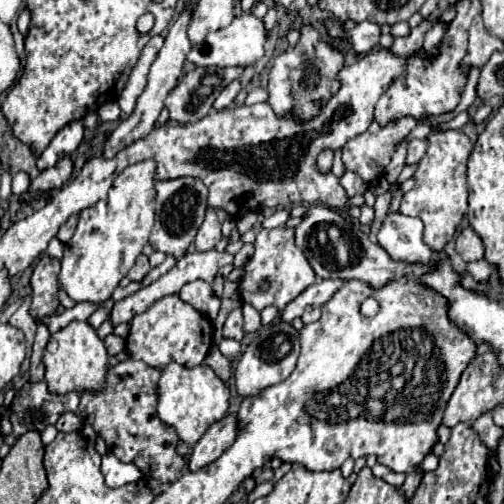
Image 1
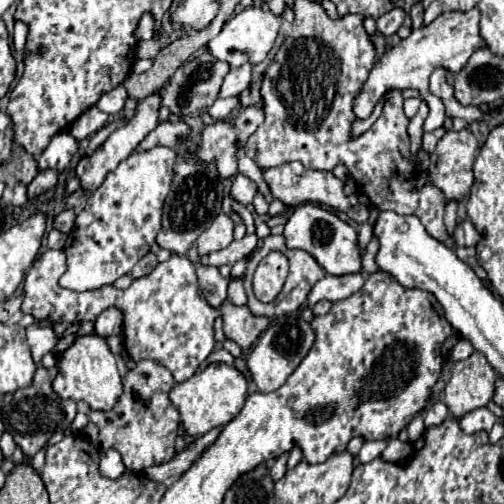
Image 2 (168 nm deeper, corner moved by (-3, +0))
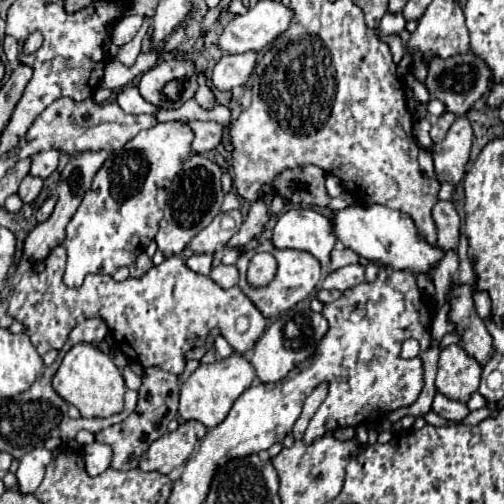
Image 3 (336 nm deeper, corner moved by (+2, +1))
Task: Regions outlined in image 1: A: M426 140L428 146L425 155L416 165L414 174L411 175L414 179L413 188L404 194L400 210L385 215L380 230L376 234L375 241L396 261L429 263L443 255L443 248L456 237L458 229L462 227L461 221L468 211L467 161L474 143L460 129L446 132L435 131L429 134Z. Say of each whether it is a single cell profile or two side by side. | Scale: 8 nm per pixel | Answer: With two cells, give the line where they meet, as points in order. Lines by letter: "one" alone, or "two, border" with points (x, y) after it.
A: two, border (398, 211), (421, 220), (422, 241), (435, 257)

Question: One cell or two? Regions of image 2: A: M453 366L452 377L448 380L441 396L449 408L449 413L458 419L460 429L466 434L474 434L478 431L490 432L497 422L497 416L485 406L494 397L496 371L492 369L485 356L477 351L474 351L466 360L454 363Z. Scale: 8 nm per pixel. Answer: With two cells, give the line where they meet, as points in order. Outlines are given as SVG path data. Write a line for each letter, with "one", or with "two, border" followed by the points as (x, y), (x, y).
A: two, border (484, 407), (476, 407), (457, 418)

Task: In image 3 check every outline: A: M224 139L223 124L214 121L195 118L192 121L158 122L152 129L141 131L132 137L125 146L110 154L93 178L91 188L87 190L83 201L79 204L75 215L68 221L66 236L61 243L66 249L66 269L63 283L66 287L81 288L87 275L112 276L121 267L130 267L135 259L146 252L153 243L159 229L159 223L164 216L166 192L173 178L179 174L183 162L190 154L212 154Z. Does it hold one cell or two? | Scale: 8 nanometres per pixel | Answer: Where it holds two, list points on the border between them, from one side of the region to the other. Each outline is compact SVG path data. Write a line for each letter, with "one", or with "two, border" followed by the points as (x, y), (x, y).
A: two, border (186, 122), (192, 133), (190, 148), (193, 152)

